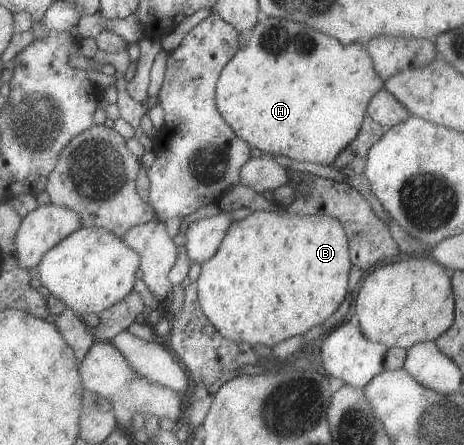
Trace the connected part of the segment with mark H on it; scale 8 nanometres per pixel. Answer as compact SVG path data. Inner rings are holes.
M265 16L252 29L248 44L238 49L222 69L215 95L222 118L244 142L264 155L283 154L292 161L329 165L358 136L368 103L384 88L384 80L377 75L365 46L356 43L344 46L304 24Z

